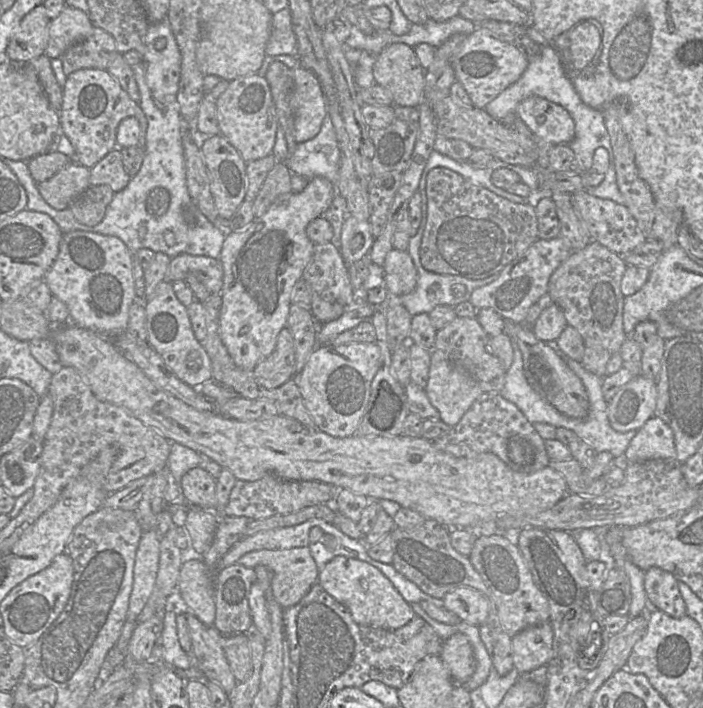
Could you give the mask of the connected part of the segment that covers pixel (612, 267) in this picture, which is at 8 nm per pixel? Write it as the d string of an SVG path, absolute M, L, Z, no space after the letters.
M591 241L584 249L571 252L568 259L551 275L547 294L563 311L568 325L581 334L585 346L601 347L613 354L619 353L626 340L627 334L623 327L625 296L621 292L621 281L627 267L622 256Z

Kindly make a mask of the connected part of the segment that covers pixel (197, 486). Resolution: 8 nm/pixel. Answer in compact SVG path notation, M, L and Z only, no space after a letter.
M201 467L187 471L179 483L186 501L195 507L215 512L216 483L215 479Z

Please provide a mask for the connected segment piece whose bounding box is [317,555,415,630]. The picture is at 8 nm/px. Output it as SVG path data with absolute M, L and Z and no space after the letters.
M342 555L335 556L320 570L317 583L335 600L347 607L356 623L377 629L396 630L415 616L412 606L391 581L375 566Z

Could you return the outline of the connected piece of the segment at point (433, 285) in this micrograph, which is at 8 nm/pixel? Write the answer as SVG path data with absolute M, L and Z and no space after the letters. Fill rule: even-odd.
M419 228L418 231L416 231L416 233L411 236L409 240L408 249L407 249L407 252L411 256L418 272L417 286L415 290L409 294L397 296L397 297L389 296L387 299L387 305L400 304L404 306L412 316L420 313L429 314L435 307L439 305L449 305L451 307L455 307L462 302L469 301L470 295L475 289L486 286L494 282L498 278L499 275L491 275L484 279L469 279L469 278L464 278L462 276L456 276L456 275L438 274L436 272L423 269L420 263L421 234L422 234L422 228ZM455 284L460 284L465 286L464 295L457 296L453 293L453 286Z

